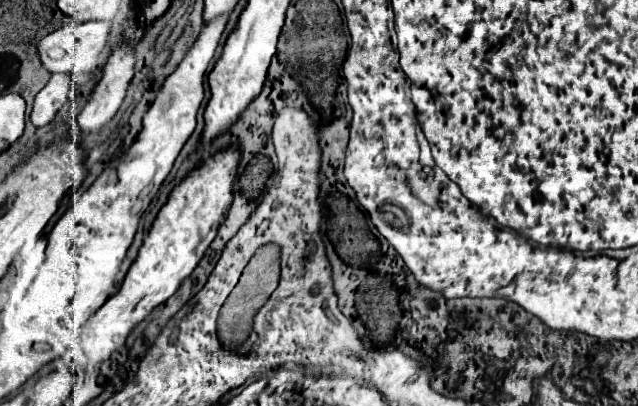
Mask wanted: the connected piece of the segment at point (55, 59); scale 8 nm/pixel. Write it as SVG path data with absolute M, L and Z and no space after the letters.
M92 20L92 22L70 22L58 30L54 30L52 34L44 36L38 52L40 52L40 60L44 64L44 68L48 72L68 72L68 74L88 74L94 68L98 68L98 56L106 46L110 34L110 22L100 22L100 20Z

